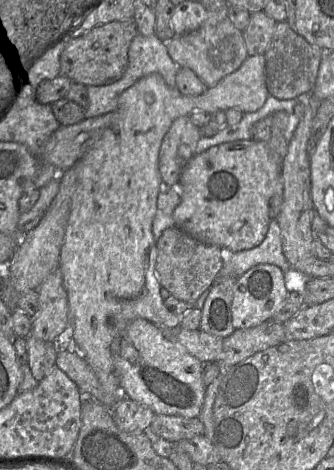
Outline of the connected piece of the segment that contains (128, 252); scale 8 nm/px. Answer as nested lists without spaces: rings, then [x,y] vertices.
[[[264,55],[248,56],[233,73],[199,96],[184,96],[169,87],[158,73],[139,79],[119,97],[115,122],[74,164],[78,185],[73,196],[60,250],[58,269],[67,292],[70,326],[77,351],[89,364],[101,387],[109,394],[122,394],[112,358],[112,344],[126,326],[135,319],[145,319],[158,327],[180,327],[182,316],[171,313],[160,295],[161,285],[155,271],[157,249],[152,223],[162,178],[158,168],[159,150],[174,120],[195,111],[214,113],[238,109],[243,113],[258,111],[265,104],[269,91],[266,85]]]

